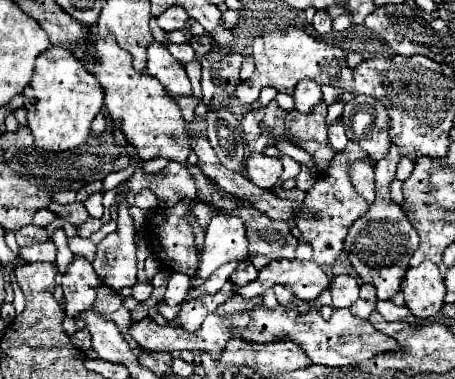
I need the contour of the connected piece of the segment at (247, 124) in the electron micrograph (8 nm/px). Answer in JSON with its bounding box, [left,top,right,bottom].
[242,100,328,152]

